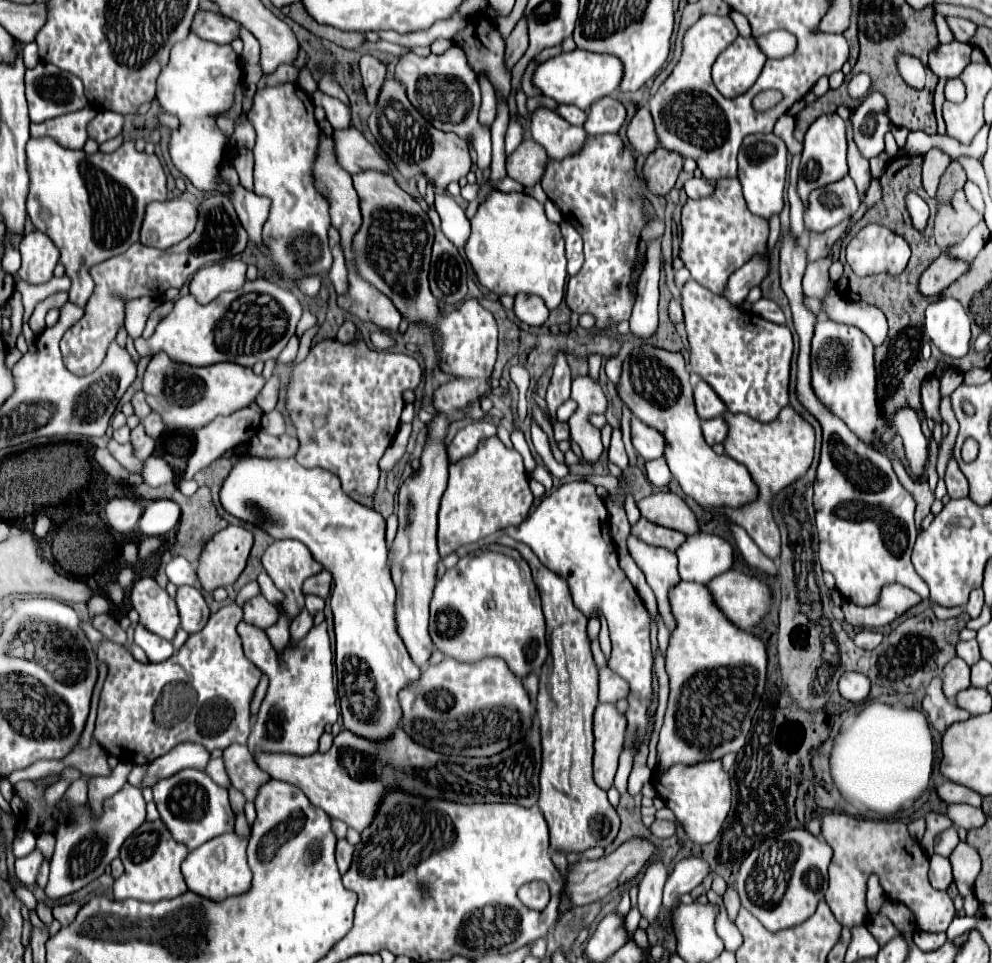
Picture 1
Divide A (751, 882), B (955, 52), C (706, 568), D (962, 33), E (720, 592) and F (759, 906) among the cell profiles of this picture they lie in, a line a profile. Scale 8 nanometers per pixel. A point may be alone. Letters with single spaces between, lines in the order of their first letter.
A F
B
C
D
E

